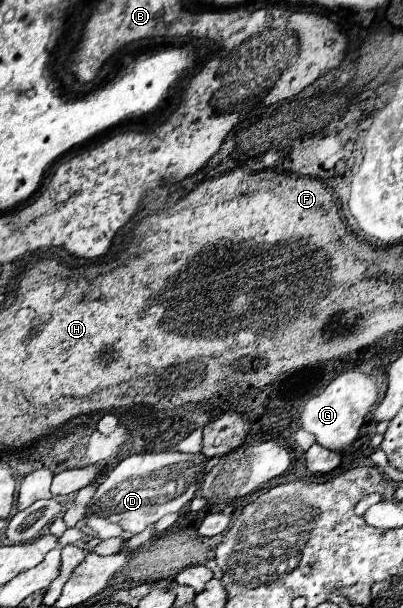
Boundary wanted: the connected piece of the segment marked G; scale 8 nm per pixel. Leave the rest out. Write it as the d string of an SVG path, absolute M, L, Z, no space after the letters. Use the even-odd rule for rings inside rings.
M347 371L337 375L319 395L315 395L301 413L301 427L315 435L317 443L333 451L345 451L359 435L365 415L377 403L375 381L361 371Z

